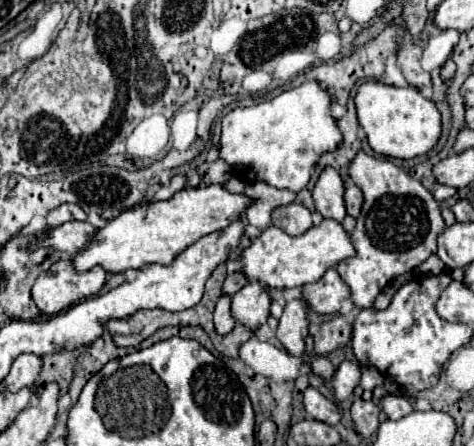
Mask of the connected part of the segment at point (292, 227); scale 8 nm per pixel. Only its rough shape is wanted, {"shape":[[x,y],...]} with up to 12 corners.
{"shape":[[299,203],[281,205],[273,225],[289,235],[313,227],[311,211]]}

